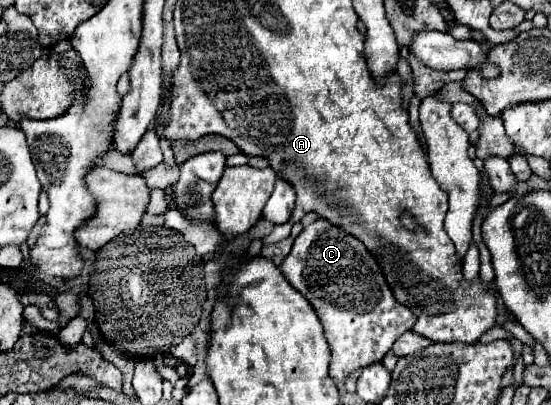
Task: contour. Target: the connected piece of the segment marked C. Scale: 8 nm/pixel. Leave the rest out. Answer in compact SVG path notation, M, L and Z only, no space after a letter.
M317 219L301 231L301 235L293 243L291 253L281 263L281 273L313 305L323 325L325 339L331 347L329 375L333 379L347 379L349 371L381 361L385 353L393 347L393 343L415 325L415 315L395 301L375 257L363 247L363 243L359 243L351 235L345 235L343 231L339 231L339 227L331 225L329 221Z

